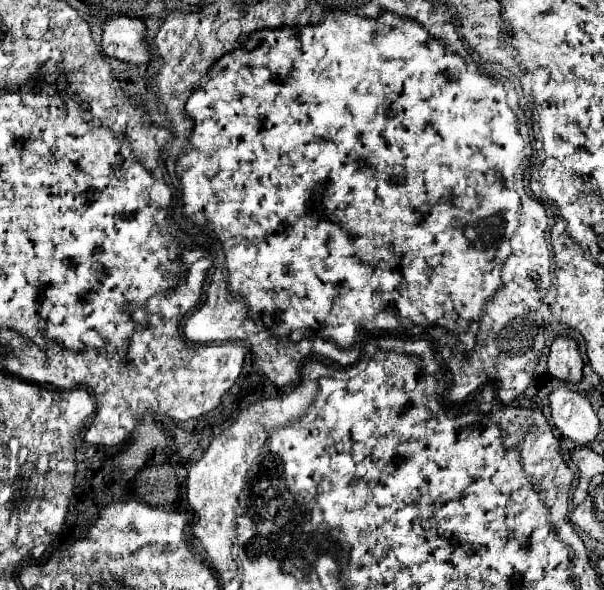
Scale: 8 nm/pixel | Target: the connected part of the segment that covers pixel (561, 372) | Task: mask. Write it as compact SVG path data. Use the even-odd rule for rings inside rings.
M559 336L549 352L549 374L563 380L577 384L583 378L583 360L579 356L577 342L567 336Z

